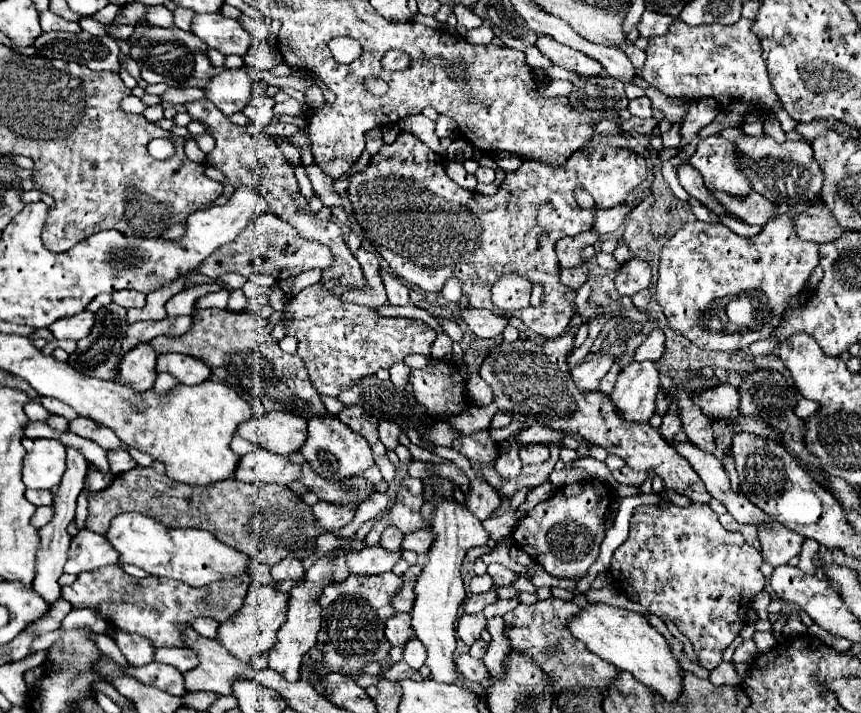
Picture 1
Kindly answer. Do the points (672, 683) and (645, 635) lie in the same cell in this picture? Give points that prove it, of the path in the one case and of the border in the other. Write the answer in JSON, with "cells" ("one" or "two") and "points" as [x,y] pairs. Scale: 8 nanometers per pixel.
{"cells":"one","points":[[653,676]]}

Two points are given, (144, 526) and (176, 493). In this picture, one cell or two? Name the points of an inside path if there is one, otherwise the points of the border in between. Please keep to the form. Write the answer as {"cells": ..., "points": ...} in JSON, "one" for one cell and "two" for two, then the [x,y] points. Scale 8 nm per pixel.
{"cells":"two","points":[[106,536],[111,520],[114,517],[122,513],[136,512],[158,520],[166,527],[196,528],[210,531],[220,543],[234,549]]}

